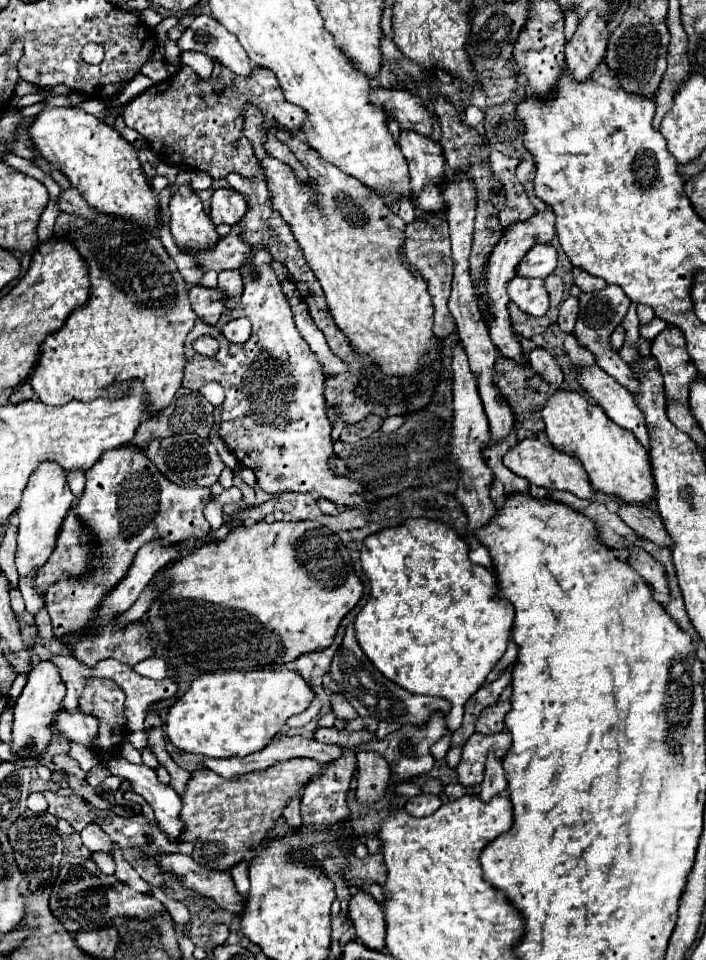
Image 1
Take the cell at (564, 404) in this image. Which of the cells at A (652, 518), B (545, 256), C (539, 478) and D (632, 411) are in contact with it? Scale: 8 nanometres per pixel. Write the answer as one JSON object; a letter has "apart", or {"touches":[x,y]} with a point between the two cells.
{"A":{"touches":[633,503]},"B":"apart","C":{"touches":[577,460]},"D":{"touches":[620,426]}}

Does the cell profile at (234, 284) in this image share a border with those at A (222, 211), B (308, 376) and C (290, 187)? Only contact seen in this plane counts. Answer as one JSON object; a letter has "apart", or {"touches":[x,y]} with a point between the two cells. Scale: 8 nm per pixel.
{"A":"apart","B":{"touches":[240,294]},"C":"apart"}

